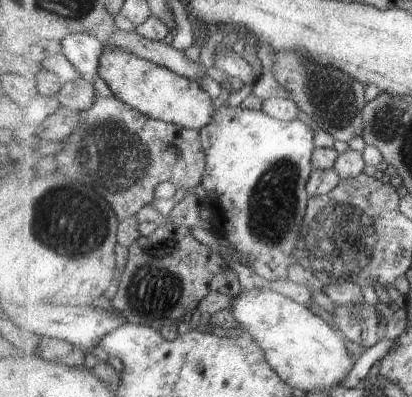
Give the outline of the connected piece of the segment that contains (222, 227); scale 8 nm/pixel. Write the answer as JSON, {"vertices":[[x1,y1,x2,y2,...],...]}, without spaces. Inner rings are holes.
{"vertices":[[223,104,217,109,212,123,199,132,207,155,201,186,214,196,211,229,218,237,229,240,230,247,241,255,255,274,274,283,288,279,288,269,297,266,297,245,310,199,307,183,314,170,311,157,316,149,312,143,312,129,299,119,285,122,263,110,245,110]]}

